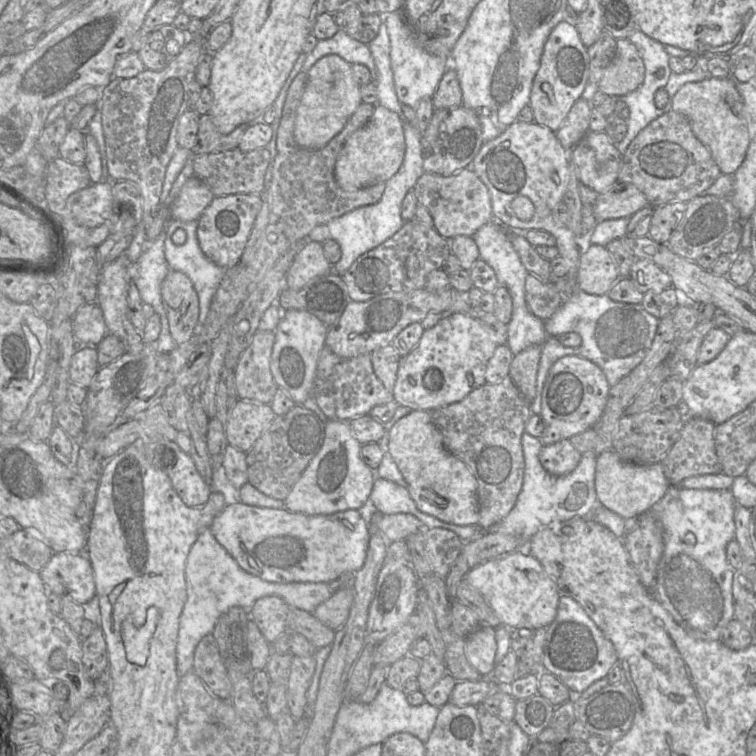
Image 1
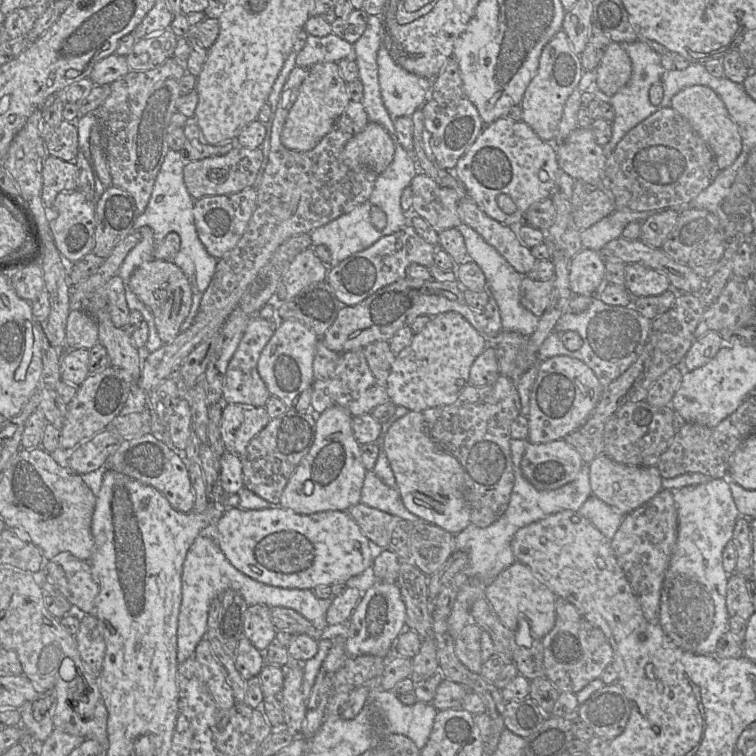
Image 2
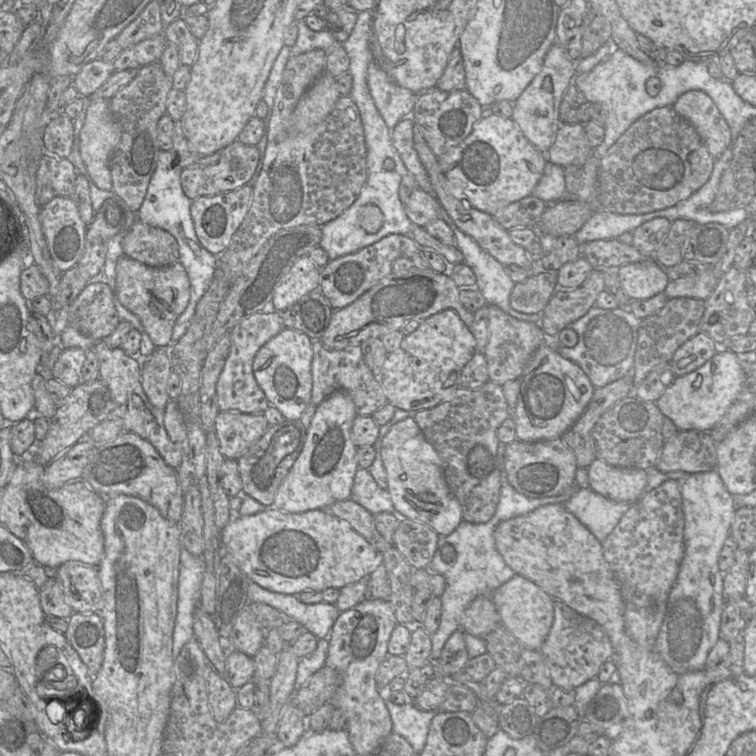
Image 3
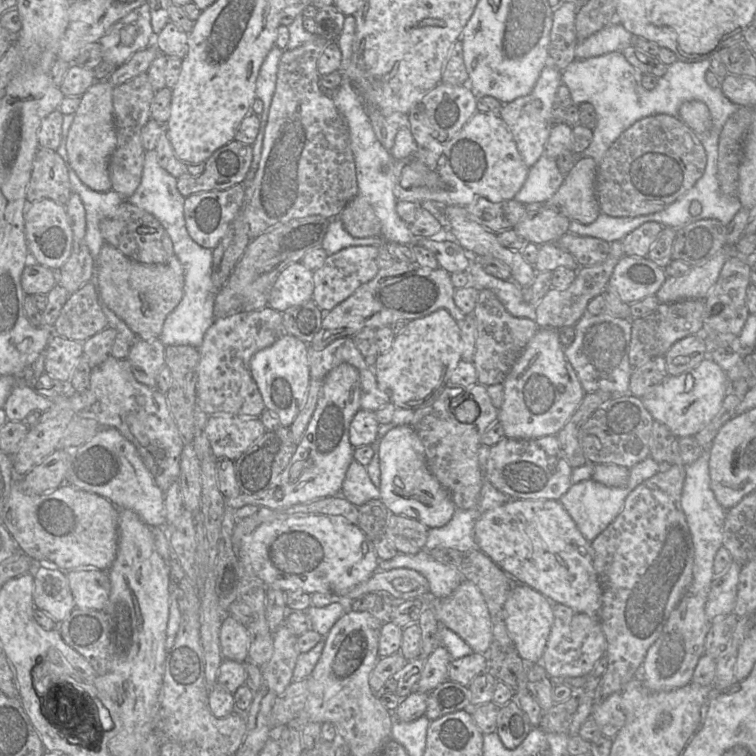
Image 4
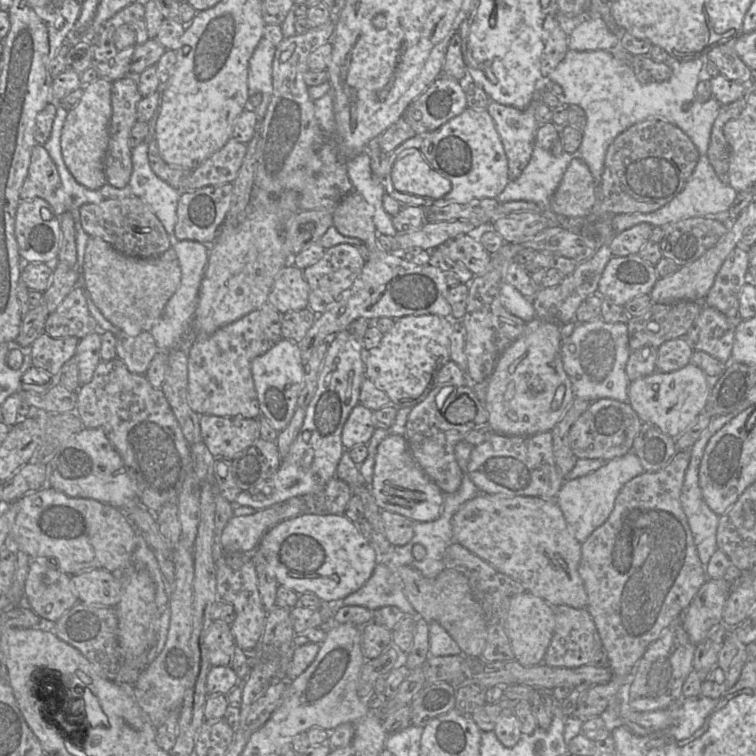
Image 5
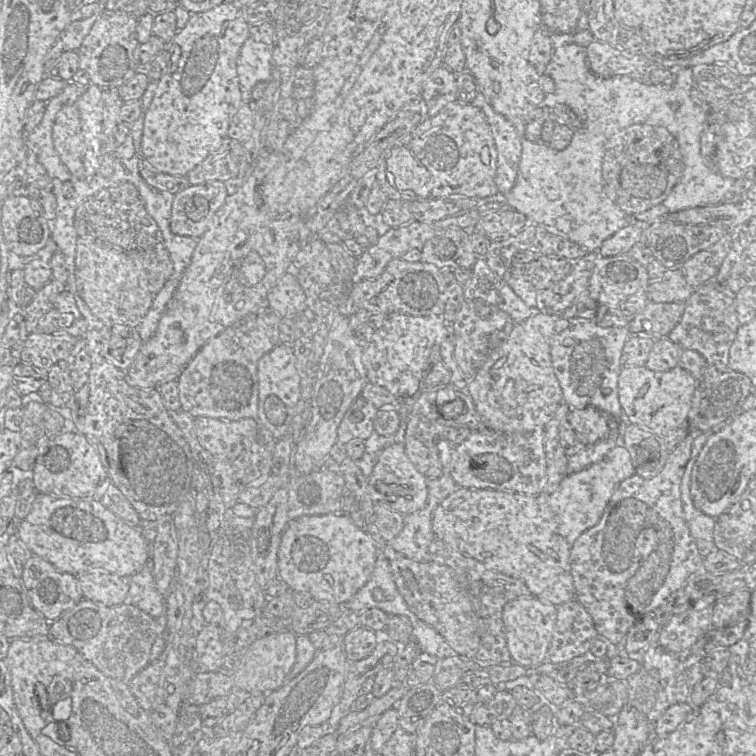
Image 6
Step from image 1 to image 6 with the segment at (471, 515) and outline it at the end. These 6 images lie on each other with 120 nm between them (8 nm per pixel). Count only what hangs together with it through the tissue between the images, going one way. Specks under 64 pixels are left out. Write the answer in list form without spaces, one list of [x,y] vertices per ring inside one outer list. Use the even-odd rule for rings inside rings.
[[[401,440],[394,441],[380,453],[367,482],[368,492],[375,504],[384,505],[403,516],[420,510],[427,500],[427,478],[410,461]]]

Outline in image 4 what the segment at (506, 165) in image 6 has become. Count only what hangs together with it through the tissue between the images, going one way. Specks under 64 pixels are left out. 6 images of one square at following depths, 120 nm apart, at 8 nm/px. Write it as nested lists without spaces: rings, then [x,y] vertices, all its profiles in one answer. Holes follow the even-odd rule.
[[[548,64],[542,70],[533,90],[526,96],[515,99],[510,103],[503,104],[500,111],[501,119],[510,129],[517,150],[527,167],[533,166],[545,153],[550,131],[552,129],[552,110],[555,106],[557,90],[562,84],[562,71]]]

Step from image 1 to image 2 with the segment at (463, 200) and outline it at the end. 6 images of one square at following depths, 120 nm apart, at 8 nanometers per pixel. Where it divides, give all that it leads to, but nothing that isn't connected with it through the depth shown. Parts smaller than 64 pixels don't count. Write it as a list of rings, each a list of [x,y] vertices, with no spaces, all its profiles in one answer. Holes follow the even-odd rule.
[[[418,172],[411,183],[413,201],[410,214],[424,218],[437,233],[449,228],[457,228],[461,223],[458,215],[459,196],[455,190],[440,187],[432,178]]]

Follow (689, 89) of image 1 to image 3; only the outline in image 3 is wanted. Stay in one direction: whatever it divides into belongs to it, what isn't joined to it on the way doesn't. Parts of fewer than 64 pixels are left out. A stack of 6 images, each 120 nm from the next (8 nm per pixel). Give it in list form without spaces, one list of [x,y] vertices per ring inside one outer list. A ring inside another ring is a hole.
[[[687,91],[678,97],[672,107],[694,127],[714,160],[731,147],[730,128],[706,92]]]

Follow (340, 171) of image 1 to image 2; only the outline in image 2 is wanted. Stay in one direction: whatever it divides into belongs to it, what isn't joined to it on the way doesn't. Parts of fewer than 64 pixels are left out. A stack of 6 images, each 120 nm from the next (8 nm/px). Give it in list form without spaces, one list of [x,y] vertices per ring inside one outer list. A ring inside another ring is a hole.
[[[369,122],[365,129],[348,141],[342,161],[352,170],[370,169],[382,173],[393,161],[395,143],[379,124]]]

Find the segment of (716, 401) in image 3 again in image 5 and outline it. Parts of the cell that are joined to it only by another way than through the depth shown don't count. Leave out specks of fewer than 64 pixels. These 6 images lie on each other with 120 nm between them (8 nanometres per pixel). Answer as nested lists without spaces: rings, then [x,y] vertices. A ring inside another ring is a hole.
[[[689,363],[685,367],[665,373],[654,373],[629,383],[628,403],[643,423],[651,423],[661,432],[677,438],[705,410],[710,392],[707,375],[696,365]]]

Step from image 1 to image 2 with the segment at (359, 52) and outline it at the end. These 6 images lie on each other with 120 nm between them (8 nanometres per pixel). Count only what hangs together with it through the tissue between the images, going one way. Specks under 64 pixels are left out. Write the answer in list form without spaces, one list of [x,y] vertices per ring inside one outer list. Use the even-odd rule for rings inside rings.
[[[307,32],[303,49],[297,53],[296,66],[310,68],[318,63],[338,62],[342,59],[356,60],[354,45],[331,33],[317,37]]]

